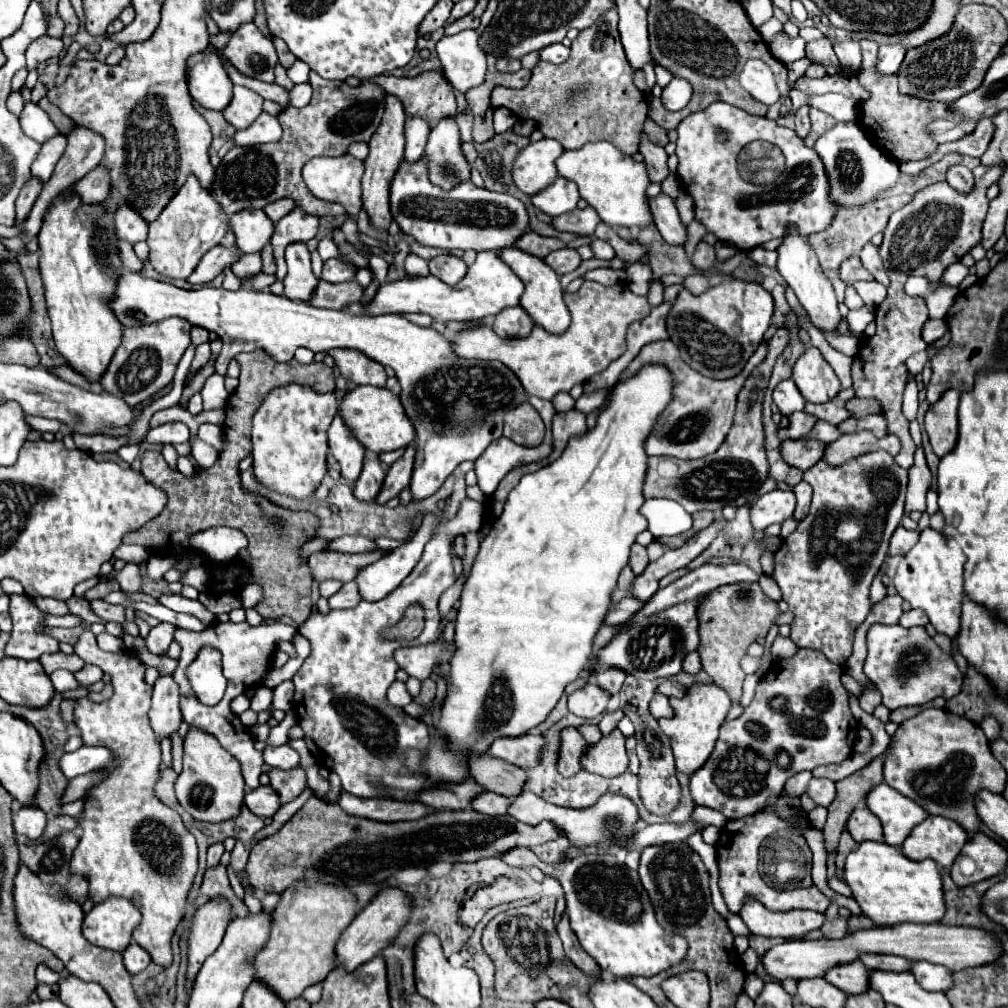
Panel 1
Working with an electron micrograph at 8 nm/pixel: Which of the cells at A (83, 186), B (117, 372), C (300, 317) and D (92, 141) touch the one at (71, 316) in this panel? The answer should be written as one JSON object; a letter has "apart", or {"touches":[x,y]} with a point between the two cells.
{"A":{"touches":[82,200]},"B":{"touches":[113,355]},"C":{"touches":[113,296]},"D":{"touches":[47,211]}}

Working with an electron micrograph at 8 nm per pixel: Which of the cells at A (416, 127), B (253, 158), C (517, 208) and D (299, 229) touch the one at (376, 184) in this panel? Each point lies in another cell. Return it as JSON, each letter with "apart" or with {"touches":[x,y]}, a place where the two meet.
{"A":{"touches":[405,139]},"B":{"touches":[381,118]},"C":{"touches":[389,189]},"D":"apart"}

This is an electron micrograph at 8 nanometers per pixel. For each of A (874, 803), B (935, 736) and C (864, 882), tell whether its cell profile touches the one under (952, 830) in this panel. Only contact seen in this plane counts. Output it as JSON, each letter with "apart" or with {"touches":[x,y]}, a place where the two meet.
{"A":{"touches":[912,830]},"B":{"touches":[954,821]},"C":{"touches":[921,859]}}

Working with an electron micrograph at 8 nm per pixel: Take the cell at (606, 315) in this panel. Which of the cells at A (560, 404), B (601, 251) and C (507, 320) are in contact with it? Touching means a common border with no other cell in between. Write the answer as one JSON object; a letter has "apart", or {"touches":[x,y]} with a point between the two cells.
{"A":{"touches":[558,392]},"B":"apart","C":{"touches":[509,337]}}

